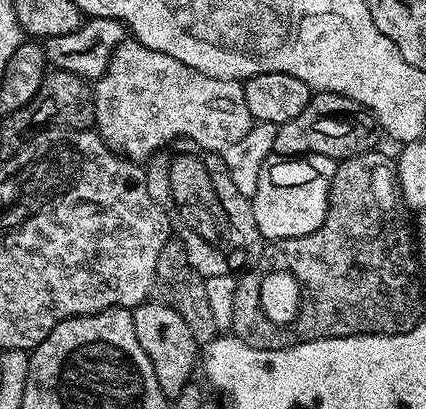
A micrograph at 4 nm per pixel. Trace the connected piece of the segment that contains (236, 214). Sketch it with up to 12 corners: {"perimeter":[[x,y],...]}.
{"perimeter":[[180,140],[146,163],[150,196],[213,280],[266,239],[217,151]]}

